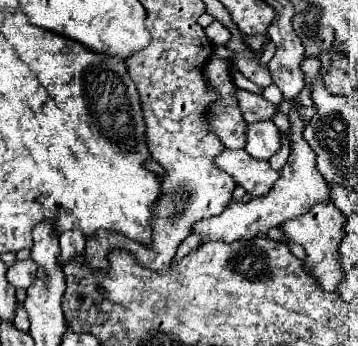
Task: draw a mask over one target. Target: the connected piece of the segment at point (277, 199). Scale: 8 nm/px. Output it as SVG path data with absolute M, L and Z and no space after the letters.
M292 103L290 113L288 113L288 121L290 121L290 157L288 157L286 165L280 169L280 179L274 183L274 187L266 195L254 197L250 201L230 201L228 207L224 209L224 213L196 221L192 225L192 235L198 235L202 243L208 243L208 241L232 243L232 241L238 241L238 239L252 239L256 235L268 233L270 229L282 225L288 219L294 219L294 217L306 213L312 205L330 199L328 197L328 185L316 169L314 153L312 153L310 145L304 141L302 133L306 129L306 121L302 119L300 109L302 109L300 103Z

